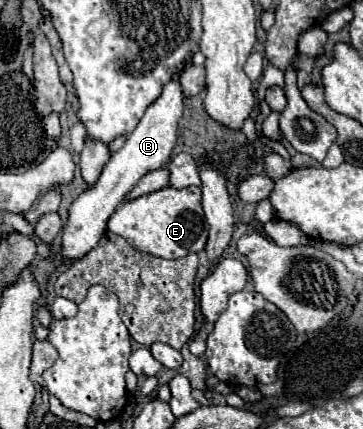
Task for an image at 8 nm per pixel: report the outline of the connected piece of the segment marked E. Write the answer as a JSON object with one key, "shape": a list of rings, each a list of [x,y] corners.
{"shape":[[[165,186],[147,196],[123,202],[109,218],[107,228],[113,234],[123,236],[133,248],[169,260],[183,258],[191,252],[201,252],[205,248],[209,232],[201,208],[201,190],[197,186],[189,186],[183,190]]]}

